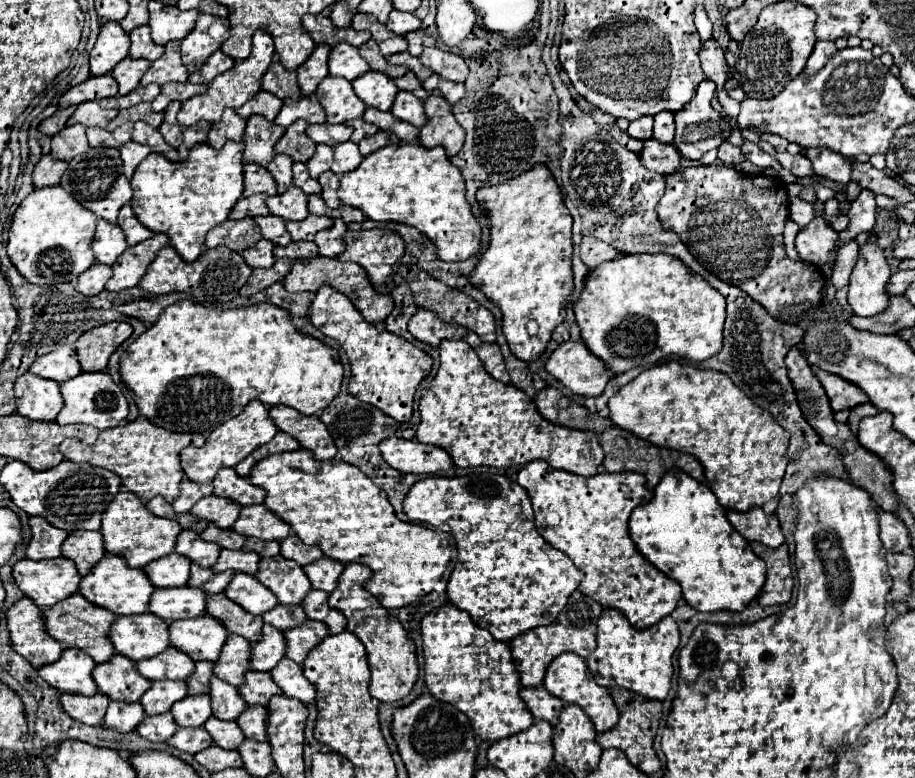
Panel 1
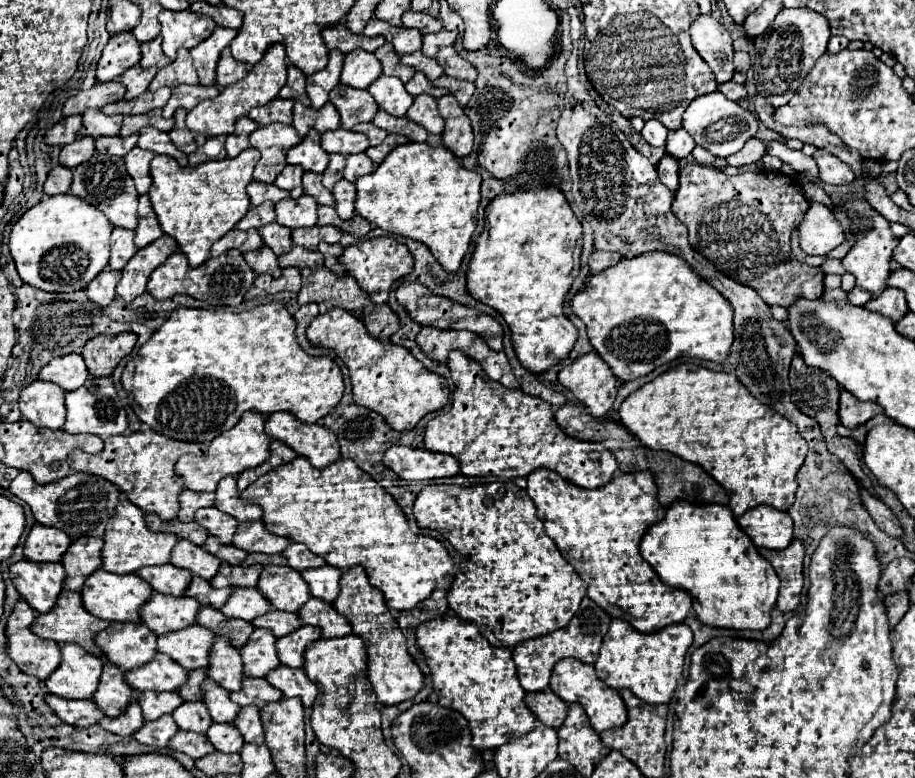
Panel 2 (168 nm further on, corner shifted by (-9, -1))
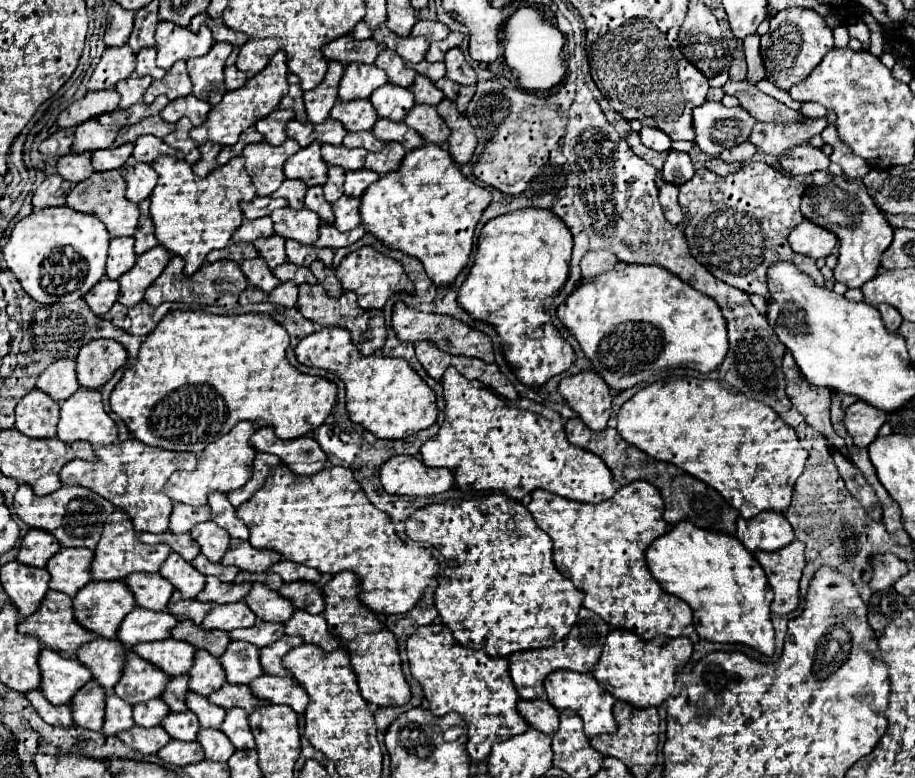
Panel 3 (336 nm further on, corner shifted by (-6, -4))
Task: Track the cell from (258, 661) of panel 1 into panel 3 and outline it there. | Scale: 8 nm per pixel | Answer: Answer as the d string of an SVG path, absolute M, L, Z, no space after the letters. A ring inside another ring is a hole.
M232 641L218 661L224 669L226 681L232 685L248 685L252 679L264 673L258 647L244 641Z

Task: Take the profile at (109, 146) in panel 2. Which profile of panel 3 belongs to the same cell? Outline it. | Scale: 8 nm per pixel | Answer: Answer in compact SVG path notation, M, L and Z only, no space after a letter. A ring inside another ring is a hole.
M126 143L126 145L120 145L120 147L94 151L92 153L92 167L94 167L94 171L120 169L126 163L126 159L132 155L132 149L134 149L134 145Z

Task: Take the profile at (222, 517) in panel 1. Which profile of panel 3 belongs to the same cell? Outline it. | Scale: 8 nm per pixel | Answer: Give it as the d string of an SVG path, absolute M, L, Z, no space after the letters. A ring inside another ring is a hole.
M206 521L206 523L198 523L190 535L198 541L200 551L206 555L208 561L212 563L220 563L220 559L224 557L226 549L228 549L228 533L222 531L214 521Z

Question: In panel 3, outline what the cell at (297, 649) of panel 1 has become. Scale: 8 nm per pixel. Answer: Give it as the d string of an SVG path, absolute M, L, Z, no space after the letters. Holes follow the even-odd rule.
M282 637L280 641L274 641L266 647L262 647L260 649L260 661L262 661L264 673L266 675L276 675L276 677L288 675L286 669L282 667L282 657L298 643L302 643L298 637Z

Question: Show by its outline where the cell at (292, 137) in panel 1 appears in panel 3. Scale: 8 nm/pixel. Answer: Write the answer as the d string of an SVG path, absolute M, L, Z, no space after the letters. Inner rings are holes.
M314 141L306 149L300 149L284 165L286 179L300 179L306 185L324 185L328 177L328 165L320 157L320 143Z

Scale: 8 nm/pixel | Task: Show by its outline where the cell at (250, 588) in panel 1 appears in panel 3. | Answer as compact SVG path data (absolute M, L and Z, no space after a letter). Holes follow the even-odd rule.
M244 601L238 603L226 603L226 605L214 605L212 611L204 617L202 629L206 631L232 631L238 627L254 627L256 617L250 613L250 609L244 605Z

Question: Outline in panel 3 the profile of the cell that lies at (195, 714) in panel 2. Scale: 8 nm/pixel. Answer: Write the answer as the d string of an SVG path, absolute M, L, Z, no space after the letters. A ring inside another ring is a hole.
M172 711L172 713L168 713L162 719L162 727L166 729L166 733L172 739L178 739L178 741L196 741L196 735L200 731L198 719L192 711L184 711L184 713Z

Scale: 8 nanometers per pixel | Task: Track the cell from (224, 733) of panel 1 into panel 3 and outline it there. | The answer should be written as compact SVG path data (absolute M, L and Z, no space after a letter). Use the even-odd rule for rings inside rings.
M200 729L198 743L202 745L204 757L210 761L228 761L234 753L234 747L230 745L228 737L220 733L220 729Z

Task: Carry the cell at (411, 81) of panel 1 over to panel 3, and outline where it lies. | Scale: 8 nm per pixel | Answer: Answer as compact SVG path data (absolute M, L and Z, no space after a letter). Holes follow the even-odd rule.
M416 75L416 81L408 87L414 97L416 97L416 103L428 103L428 105L438 105L442 99L444 99L444 93L426 77L422 75Z

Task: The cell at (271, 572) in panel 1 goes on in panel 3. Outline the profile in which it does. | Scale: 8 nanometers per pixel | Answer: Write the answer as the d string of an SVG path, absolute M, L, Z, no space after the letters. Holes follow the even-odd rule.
M262 583L252 585L250 593L244 597L244 603L262 621L286 623L290 619L290 615L294 613L292 601L286 601L284 597L278 595L278 591L272 591Z

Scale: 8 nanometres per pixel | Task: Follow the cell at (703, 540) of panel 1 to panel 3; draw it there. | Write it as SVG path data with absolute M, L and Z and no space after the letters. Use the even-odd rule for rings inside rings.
M682 521L648 547L646 561L662 589L690 605L694 629L702 639L742 643L768 657L774 653L774 627L770 621L772 589L754 555L736 537L698 529Z

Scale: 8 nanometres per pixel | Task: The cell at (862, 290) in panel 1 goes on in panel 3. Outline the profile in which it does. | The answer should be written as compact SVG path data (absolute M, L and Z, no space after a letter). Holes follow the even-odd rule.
M816 171L810 175L810 179L812 183L802 195L802 215L804 219L832 231L838 237L840 249L838 265L834 267L834 279L846 283L848 287L862 287L876 275L880 267L880 257L884 249L888 249L892 243L894 229L880 213L862 181L846 179L844 175L836 177L828 171Z

